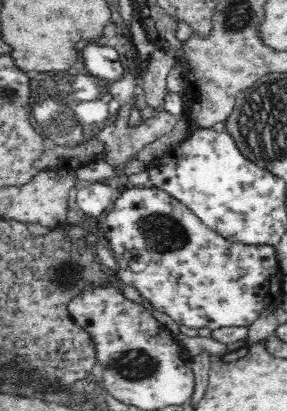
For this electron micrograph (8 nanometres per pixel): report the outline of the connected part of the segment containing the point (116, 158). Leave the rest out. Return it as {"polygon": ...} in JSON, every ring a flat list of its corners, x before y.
{"polygon":[[130,105,122,106,114,122,108,123,107,127,104,126,102,131,96,133,96,139,104,143,103,160,111,166,128,162,134,153,137,154,149,143,172,131,178,121,177,116,163,110,145,122,130,127,129,109]]}

